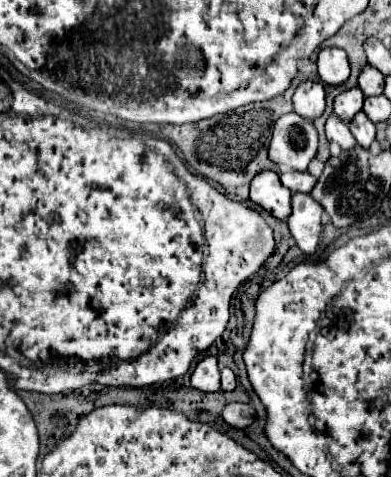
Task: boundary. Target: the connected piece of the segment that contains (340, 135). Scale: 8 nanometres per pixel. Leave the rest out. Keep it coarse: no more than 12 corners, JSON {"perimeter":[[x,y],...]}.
{"perimeter":[[330,115],[326,121],[328,141],[352,149],[356,139],[348,123]]}

